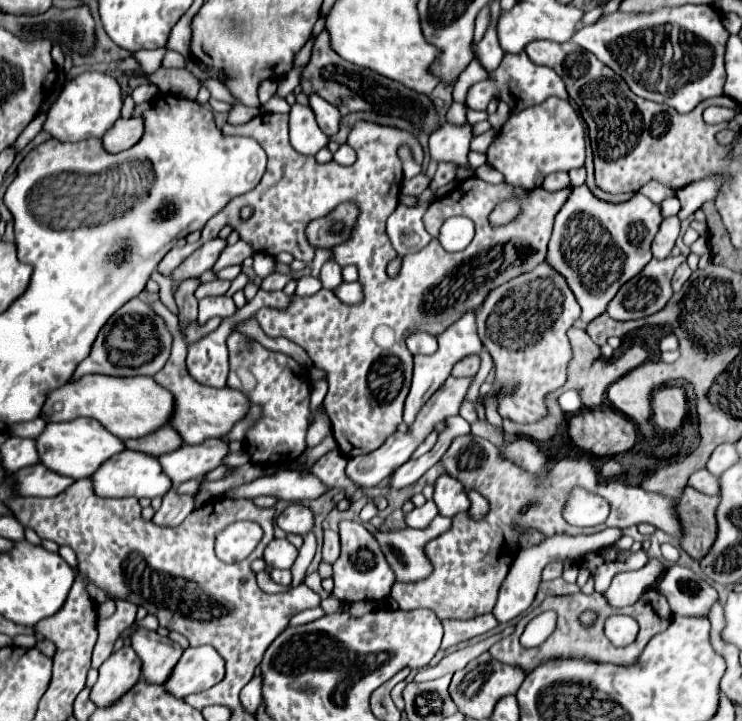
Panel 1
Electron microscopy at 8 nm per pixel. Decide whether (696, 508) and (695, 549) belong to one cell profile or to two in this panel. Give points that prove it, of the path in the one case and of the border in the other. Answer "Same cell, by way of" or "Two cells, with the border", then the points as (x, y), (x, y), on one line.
Same cell, by way of (691, 529)

